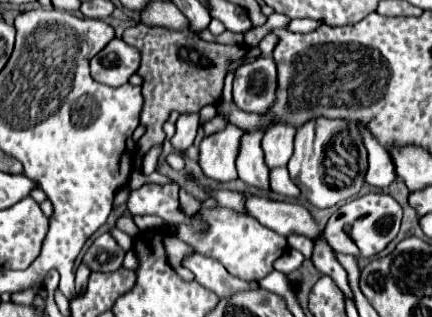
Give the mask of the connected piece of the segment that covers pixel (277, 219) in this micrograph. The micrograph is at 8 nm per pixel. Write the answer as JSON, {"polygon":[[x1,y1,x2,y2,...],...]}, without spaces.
{"polygon":[[245,194,245,208,253,218,257,218,263,226,279,232,281,236,291,236,297,232,299,236,309,236,313,242,323,238,323,228,313,220,309,210,291,202,277,202,259,196]]}

